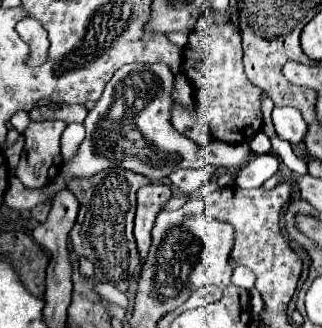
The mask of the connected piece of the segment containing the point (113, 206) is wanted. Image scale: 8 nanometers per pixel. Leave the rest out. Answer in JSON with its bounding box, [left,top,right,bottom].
[68,171,148,293]

